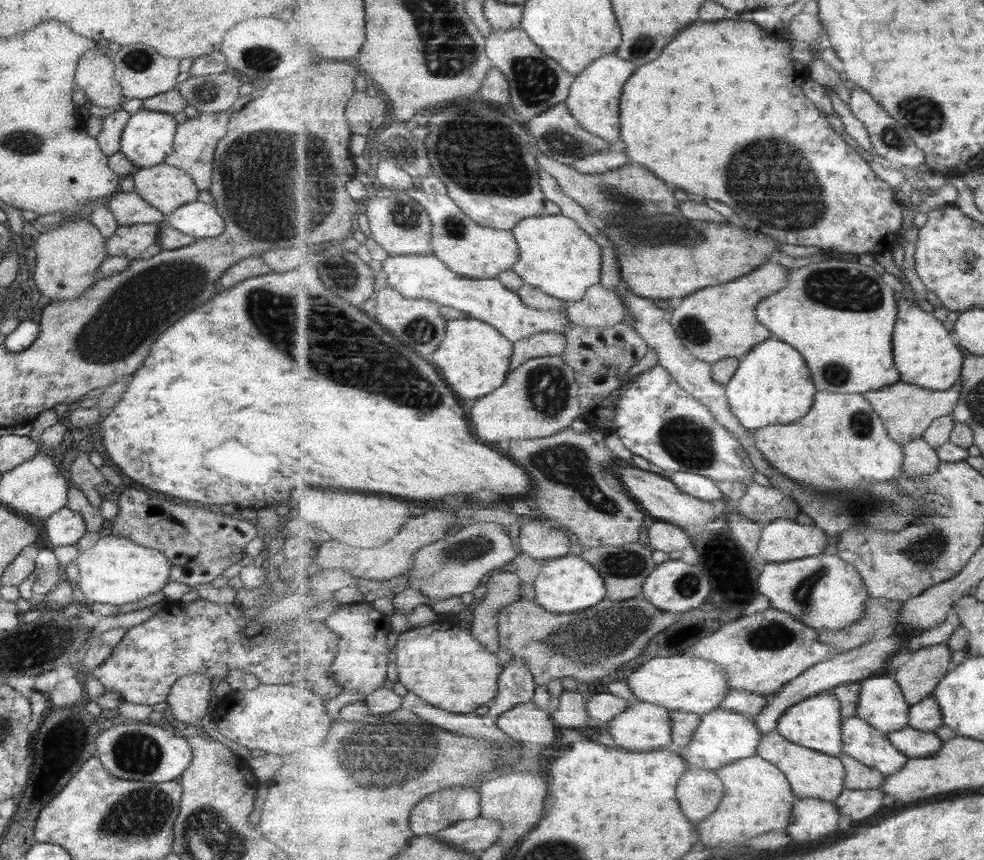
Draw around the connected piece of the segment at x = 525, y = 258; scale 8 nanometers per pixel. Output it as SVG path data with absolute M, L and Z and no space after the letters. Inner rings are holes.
M561 213L524 218L512 231L520 248L520 259L513 269L527 284L531 284L555 298L571 302L583 300L587 290L602 281L603 251L601 245L591 238L574 218Z

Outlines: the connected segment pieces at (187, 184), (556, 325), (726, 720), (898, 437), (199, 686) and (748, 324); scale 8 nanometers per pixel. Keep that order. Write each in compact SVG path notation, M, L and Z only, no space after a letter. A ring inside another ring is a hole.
M164 162L131 173L134 191L149 206L169 215L183 203L197 200L198 188L185 172Z
M389 255L383 261L383 269L388 286L398 290L405 298L425 298L441 306L455 307L472 319L491 323L514 343L545 332L566 333L571 323L564 312L527 306L515 291L509 290L498 278L476 279L457 274L435 255Z
M717 708L710 713L702 715L701 724L695 730L691 742L686 748L680 748L677 751L692 768L717 771L736 760L757 755L762 736L762 731L759 730L753 717L739 714L734 710Z
M959 380L953 389L948 391L931 390L927 387L903 382L887 385L879 390L869 391L863 394L867 401L873 405L879 417L886 424L891 439L900 445L909 444L923 438L931 424L940 417L953 416L962 393L962 381Z
M187 673L176 678L165 700L175 720L191 726L197 724L199 718L205 716L211 686L210 678L201 673Z
M767 262L745 276L723 286L709 286L686 296L668 315L668 321L684 345L699 359L712 365L727 357L743 358L754 346L772 338L771 330L758 319L758 304L789 284L791 269Z

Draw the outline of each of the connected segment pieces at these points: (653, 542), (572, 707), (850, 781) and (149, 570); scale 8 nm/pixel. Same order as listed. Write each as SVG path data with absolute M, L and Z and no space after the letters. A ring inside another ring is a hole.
M653 522L648 527L649 544L656 550L671 553L691 545L687 528L665 522Z
M563 690L558 707L551 717L555 724L565 728L576 729L593 723L587 710L586 699L577 691Z
M843 753L840 758L847 771L846 788L851 790L879 789L887 778L887 775L879 772L876 768L871 768L848 754Z
M103 532L89 549L81 551L75 545L79 579L74 583L77 600L83 603L121 605L138 602L161 590L169 578L170 562L157 550L143 548L128 538Z

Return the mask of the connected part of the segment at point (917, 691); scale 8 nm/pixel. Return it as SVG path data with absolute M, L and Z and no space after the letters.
M947 642L929 646L927 648L917 649L912 657L900 667L898 667L893 677L902 686L903 694L906 695L906 701L910 705L917 704L923 699L932 696L933 692L938 689L938 684L946 677L946 674L954 667L951 661L953 651Z

